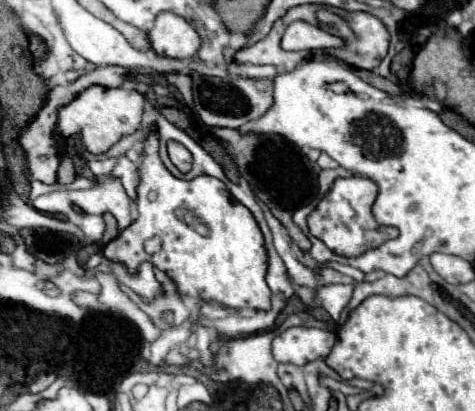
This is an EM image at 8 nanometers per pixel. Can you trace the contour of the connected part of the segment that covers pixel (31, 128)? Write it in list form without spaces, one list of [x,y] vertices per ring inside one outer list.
[[[104,67],[104,69],[94,69],[90,73],[84,73],[80,79],[76,79],[74,83],[66,85],[66,87],[54,87],[48,95],[48,101],[46,105],[40,109],[40,113],[36,115],[36,119],[26,127],[26,131],[22,133],[20,137],[20,145],[24,147],[26,151],[26,157],[28,157],[28,169],[30,169],[30,175],[32,179],[38,179],[42,183],[54,183],[56,181],[56,171],[58,171],[58,165],[60,165],[60,159],[64,155],[62,149],[58,149],[60,145],[60,137],[56,137],[56,121],[58,121],[58,109],[68,105],[70,101],[74,101],[84,89],[96,85],[96,83],[102,83],[102,85],[108,85],[108,87],[118,87],[122,85],[122,81],[126,79],[126,73],[130,69],[120,69],[120,67]]]

